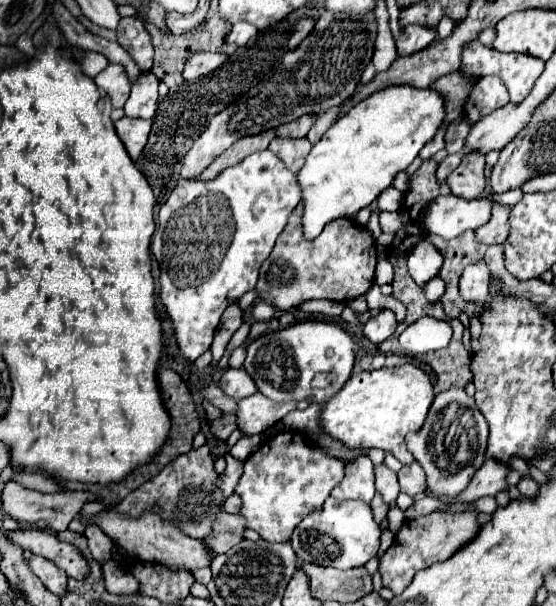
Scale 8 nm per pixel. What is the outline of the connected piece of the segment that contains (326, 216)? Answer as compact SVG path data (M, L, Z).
M388 87L354 105L322 135L322 139L308 153L304 167L296 173L296 181L300 183L302 191L300 203L304 205L302 211L304 239L314 241L322 233L324 225L328 225L334 219L342 217L356 219L360 209L368 207L384 189L392 185L392 179L400 169L402 171L408 169L408 165L418 157L420 149L434 137L442 121L444 121L444 99L440 97L440 93L432 89Z

